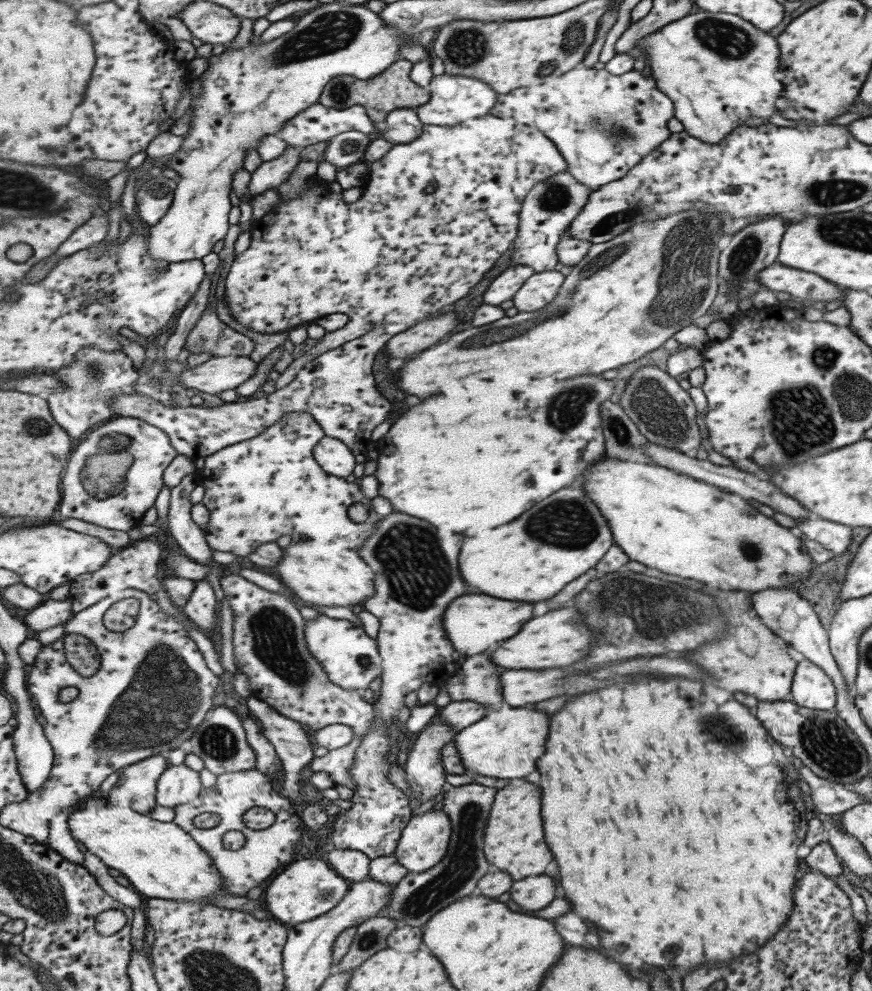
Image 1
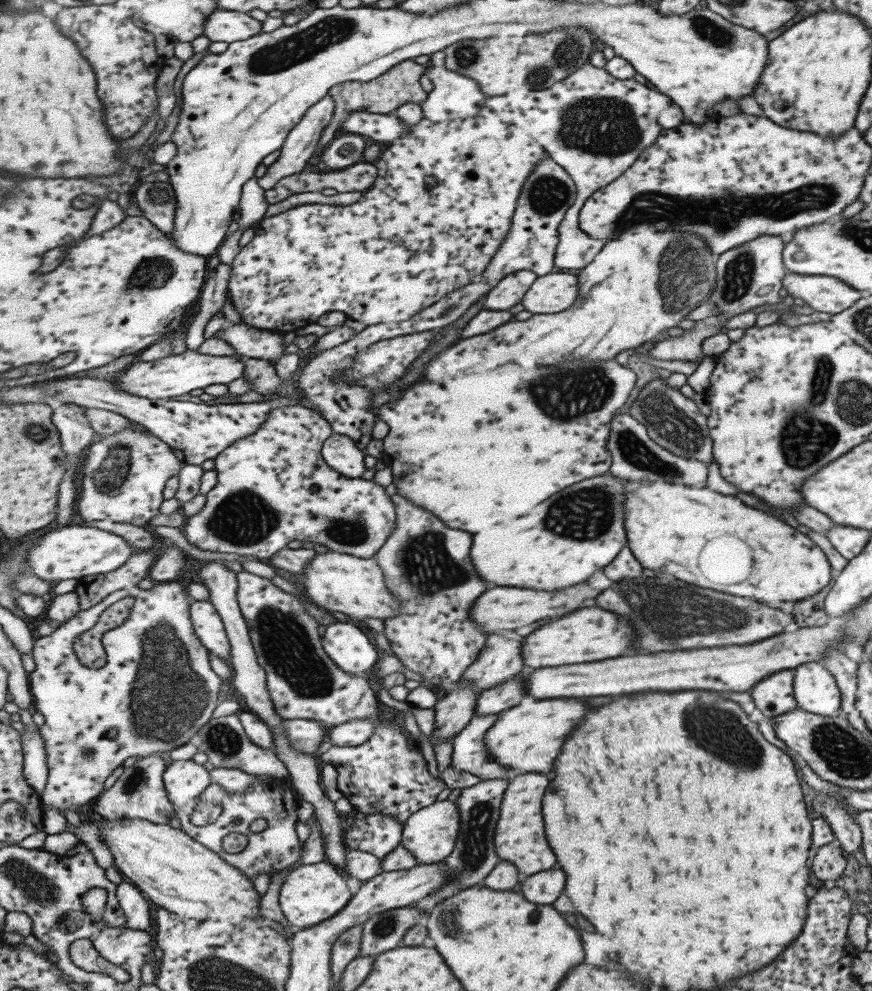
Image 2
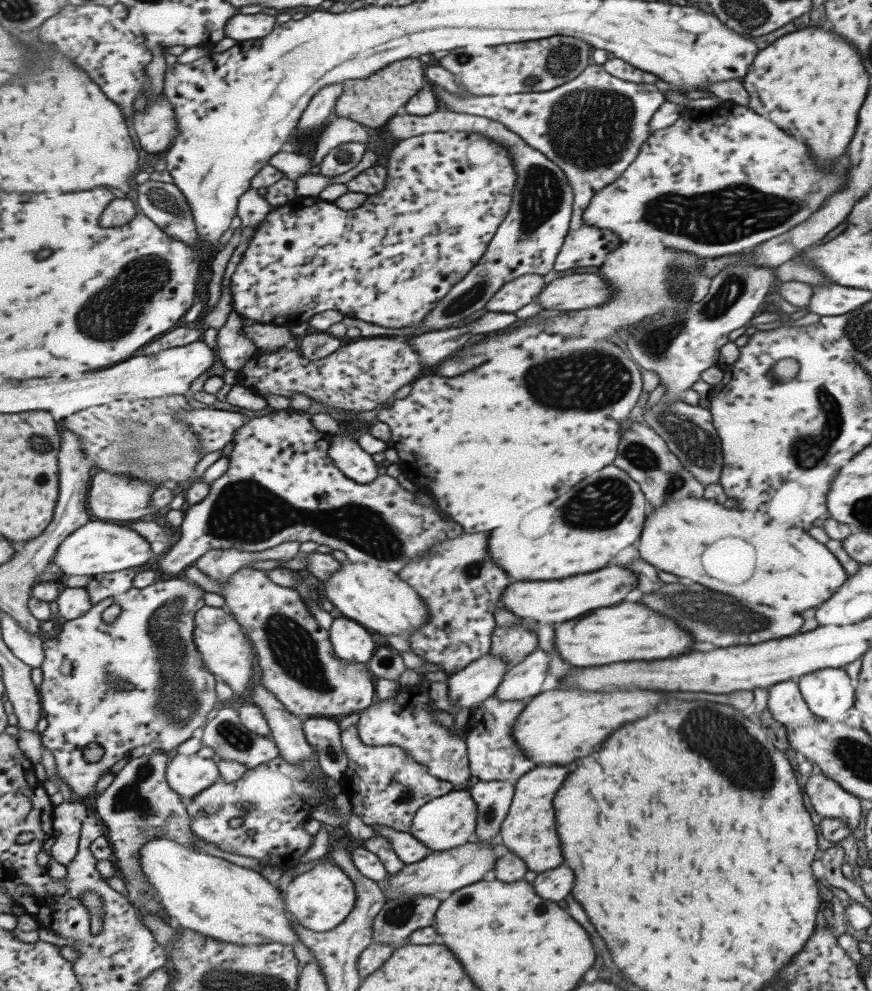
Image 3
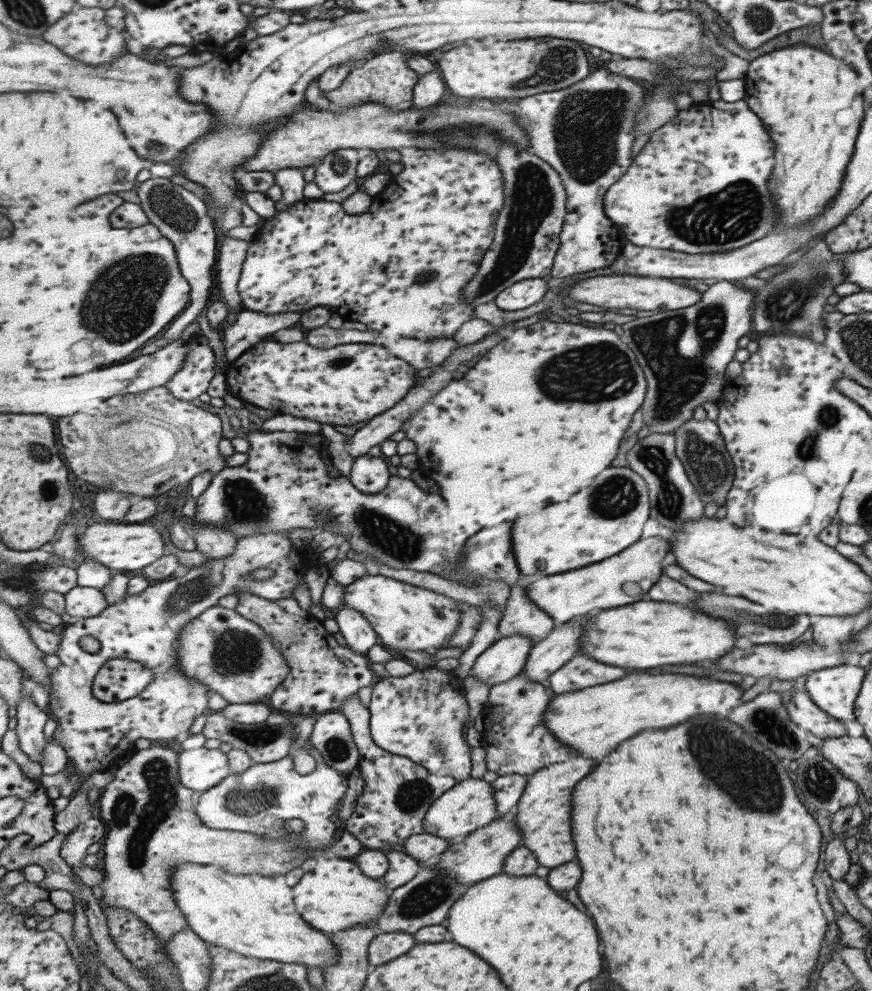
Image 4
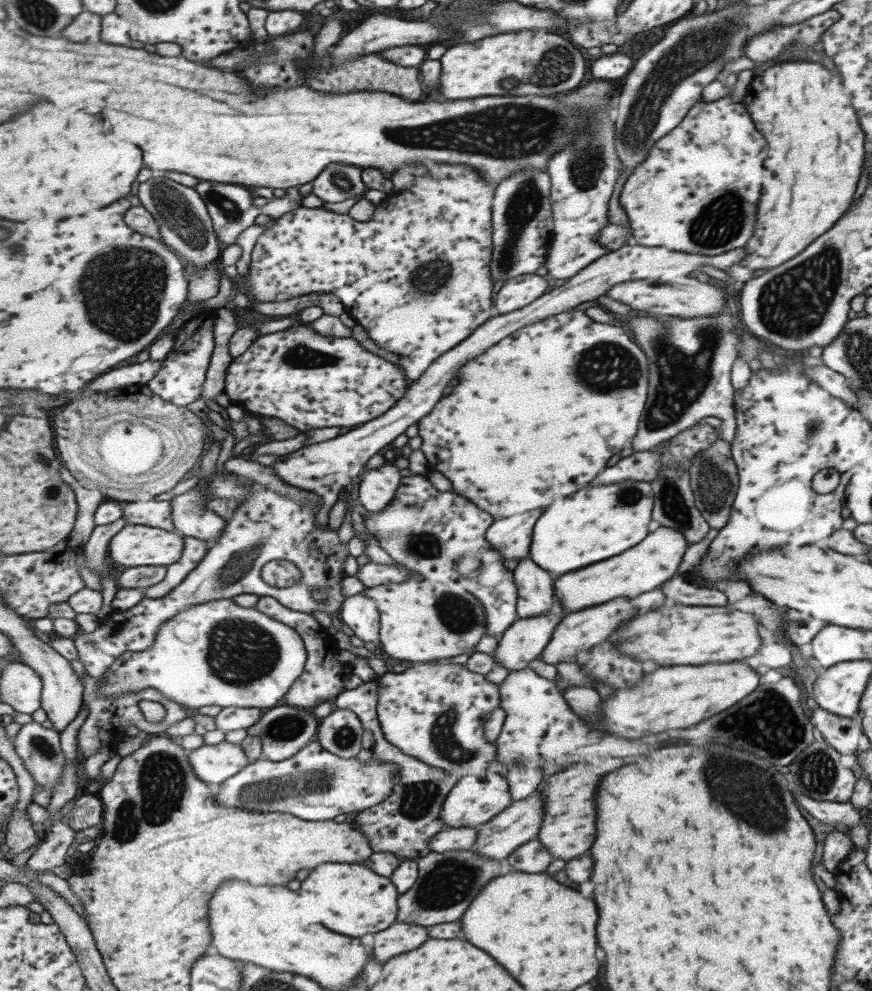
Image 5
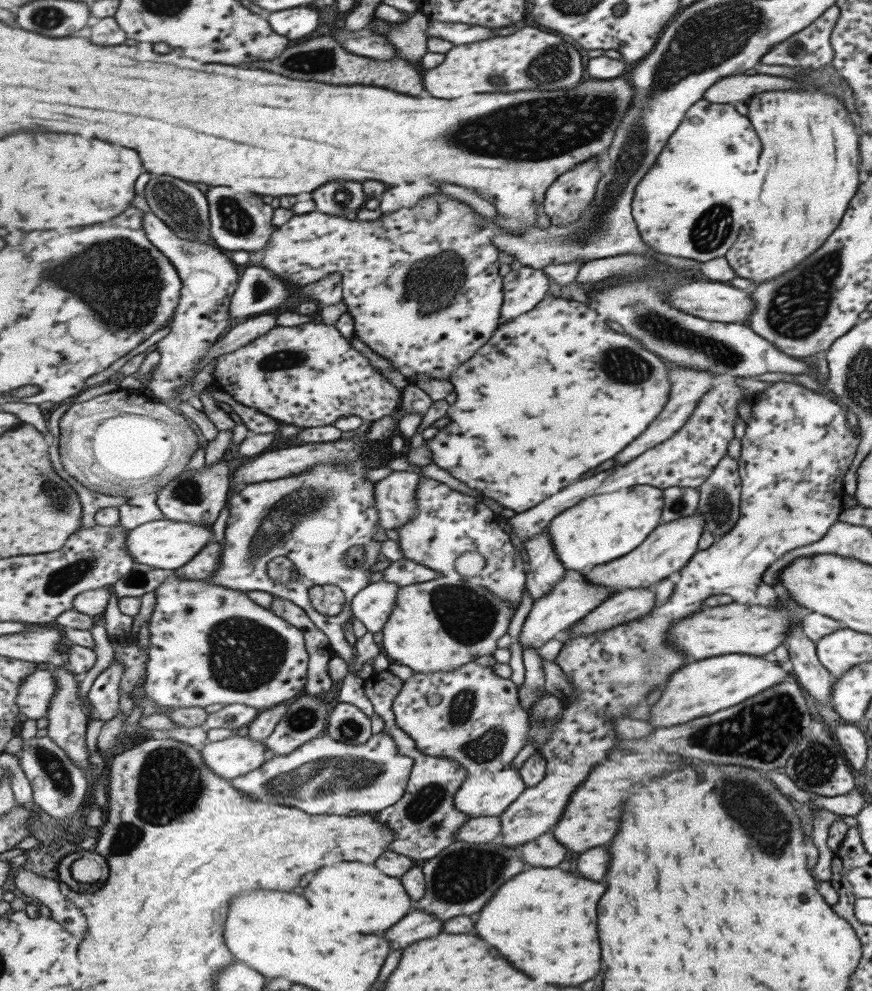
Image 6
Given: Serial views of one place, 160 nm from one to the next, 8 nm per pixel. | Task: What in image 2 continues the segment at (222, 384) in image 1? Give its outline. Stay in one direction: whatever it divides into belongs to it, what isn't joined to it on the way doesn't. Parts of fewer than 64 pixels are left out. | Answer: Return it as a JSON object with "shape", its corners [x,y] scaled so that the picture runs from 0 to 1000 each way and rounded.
{"shape":[[[214,352],[210,357],[196,357],[189,361],[175,364],[157,362],[128,386],[148,398],[171,401],[172,403],[198,403],[208,398],[217,398],[226,392],[237,393],[244,387],[265,387],[267,383],[279,381],[281,367],[271,359],[240,359]]]}

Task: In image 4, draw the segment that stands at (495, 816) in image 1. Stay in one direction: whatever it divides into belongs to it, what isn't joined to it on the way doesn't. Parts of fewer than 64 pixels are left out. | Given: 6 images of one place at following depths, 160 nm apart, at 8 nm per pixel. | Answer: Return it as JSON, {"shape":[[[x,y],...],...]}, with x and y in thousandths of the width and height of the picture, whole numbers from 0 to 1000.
{"shape":[[[659,765],[653,769],[632,771],[608,783],[600,803],[588,818],[592,820],[592,831],[600,841],[599,853],[616,863],[620,874],[639,876],[643,872],[655,870],[662,864],[655,842],[655,807],[664,787],[669,787],[682,773],[682,767]]]}

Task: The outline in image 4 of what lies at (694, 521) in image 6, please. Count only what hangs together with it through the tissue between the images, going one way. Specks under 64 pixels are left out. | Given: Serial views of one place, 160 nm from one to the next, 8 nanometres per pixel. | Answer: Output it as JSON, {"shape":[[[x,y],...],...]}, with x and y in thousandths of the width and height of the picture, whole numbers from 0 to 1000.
{"shape":[[[753,541],[742,542],[731,546],[726,551],[712,557],[712,561],[703,561],[703,565],[694,565],[694,569],[682,569],[680,573],[662,575],[662,577],[648,577],[648,579],[632,580],[619,583],[607,590],[607,602],[616,608],[627,620],[631,620],[636,626],[638,633],[654,628],[661,624],[673,623],[680,616],[696,616],[696,614],[708,614],[721,609],[721,603],[728,603],[726,607],[735,605],[740,599],[744,598],[744,593],[749,587],[755,585],[756,567],[765,559],[765,553],[768,553],[766,543],[753,543]]]}

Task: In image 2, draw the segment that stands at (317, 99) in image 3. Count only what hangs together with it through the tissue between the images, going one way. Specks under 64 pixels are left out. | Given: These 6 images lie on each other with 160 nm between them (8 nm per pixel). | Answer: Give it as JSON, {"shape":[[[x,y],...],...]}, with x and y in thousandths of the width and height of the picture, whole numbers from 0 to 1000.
{"shape":[[[378,95],[353,111],[349,121],[345,121],[345,124],[333,132],[330,140],[321,151],[322,157],[307,170],[307,175],[296,182],[296,185],[304,192],[315,190],[315,188],[322,184],[323,180],[354,171],[354,161],[359,159],[359,155],[361,155],[361,151],[364,151],[364,145],[366,145],[366,141],[368,141],[368,133],[377,126],[382,115],[384,115],[384,100]]]}

